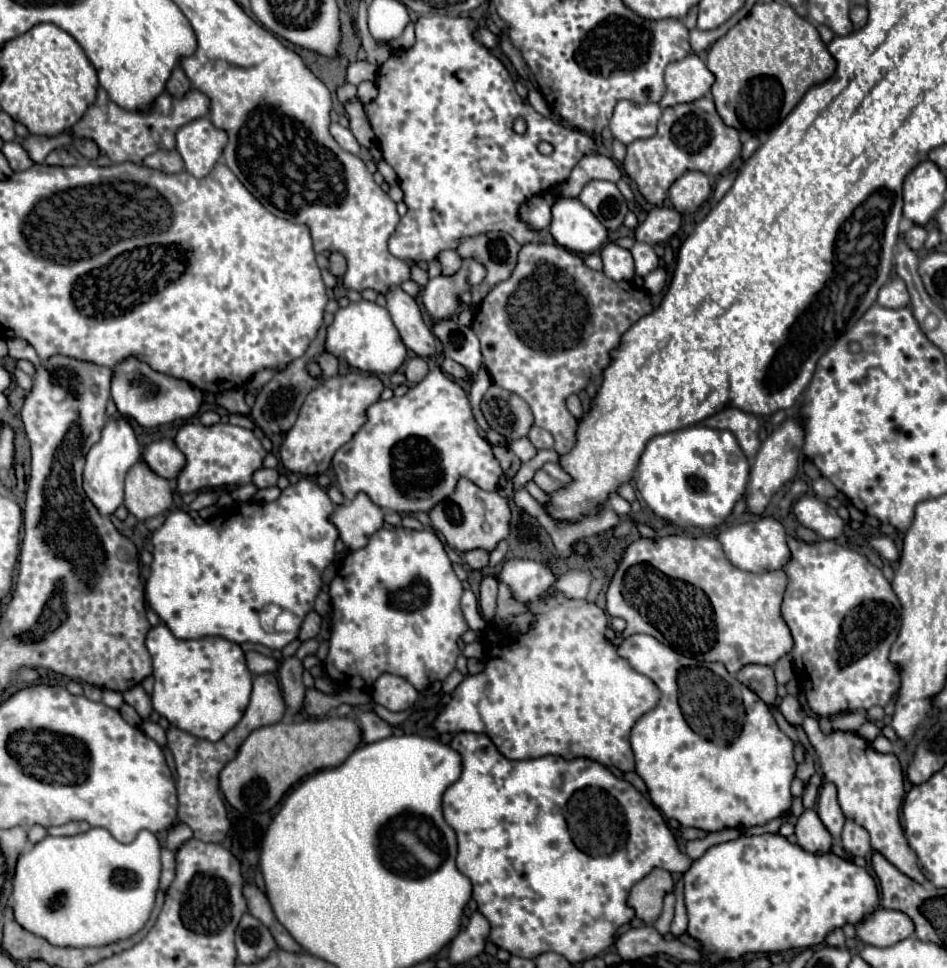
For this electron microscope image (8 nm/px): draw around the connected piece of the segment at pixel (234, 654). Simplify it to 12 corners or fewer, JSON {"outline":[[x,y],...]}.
{"outline":[[147,633],[151,701],[175,727],[221,739],[249,705],[237,643]]}

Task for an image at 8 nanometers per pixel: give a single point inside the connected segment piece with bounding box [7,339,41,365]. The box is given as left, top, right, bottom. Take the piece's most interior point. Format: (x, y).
(18, 349)

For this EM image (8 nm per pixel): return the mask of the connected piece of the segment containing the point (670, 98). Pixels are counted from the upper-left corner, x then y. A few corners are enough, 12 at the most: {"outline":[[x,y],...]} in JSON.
{"outline":[[695,53],[665,69],[659,105],[691,103],[711,89],[715,75]]}

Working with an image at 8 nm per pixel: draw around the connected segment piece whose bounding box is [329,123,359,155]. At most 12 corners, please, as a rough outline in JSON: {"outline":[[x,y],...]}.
{"outline":[[331,123],[333,139],[341,149],[359,153],[359,143],[347,127]]}

